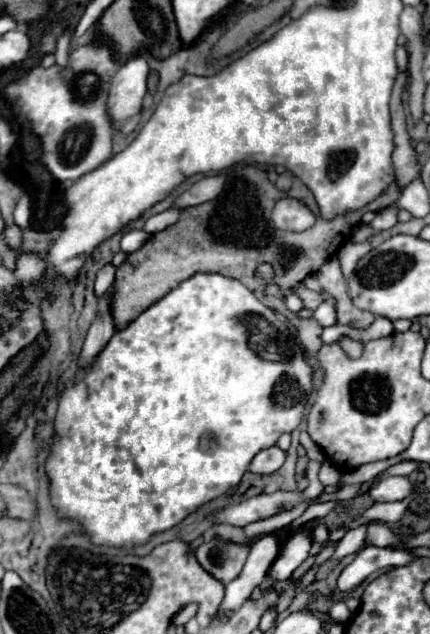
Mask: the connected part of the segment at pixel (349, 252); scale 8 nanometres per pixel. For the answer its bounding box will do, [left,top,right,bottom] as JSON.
[338,240,372,278]

